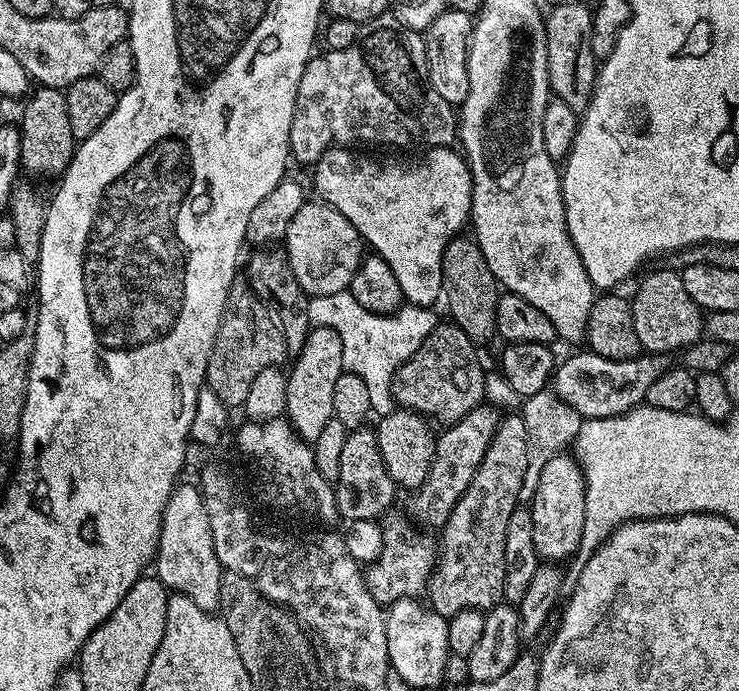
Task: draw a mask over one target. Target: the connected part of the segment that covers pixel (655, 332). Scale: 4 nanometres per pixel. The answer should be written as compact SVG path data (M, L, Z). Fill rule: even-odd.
M671 267L652 272L636 288L636 297L631 297L634 331L638 333L641 349L648 354L679 353L691 344L698 343L705 335L702 309L682 286L680 272Z

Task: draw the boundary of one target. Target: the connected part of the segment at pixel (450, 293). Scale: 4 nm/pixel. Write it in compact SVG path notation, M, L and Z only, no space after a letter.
M461 234L452 240L444 251L442 258L442 278L444 279L443 295L448 300L448 312L451 319L464 333L472 339L472 343L483 346L488 339L496 336L496 302L498 285L490 266L486 266L486 258L475 239Z

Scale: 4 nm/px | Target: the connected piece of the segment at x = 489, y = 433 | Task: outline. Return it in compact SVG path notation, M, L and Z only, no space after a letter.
M481 402L477 408L470 410L470 414L466 414L455 424L447 425L441 431L444 433L439 433L425 481L420 488L415 489L413 495L416 497L412 500L412 516L418 523L425 524L428 528L436 528L435 530L443 529L458 498L462 498L462 494L466 494L466 486L474 482L474 474L482 458L486 458L486 450L501 419L501 413L496 413L488 402Z

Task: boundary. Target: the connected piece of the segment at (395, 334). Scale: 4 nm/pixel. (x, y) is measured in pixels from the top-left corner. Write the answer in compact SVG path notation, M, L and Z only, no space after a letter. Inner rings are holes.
M352 292L313 296L308 306L313 327L333 328L342 340L345 371L358 374L366 382L372 412L383 417L395 410L392 382L396 372L418 350L419 346L436 329L439 317L433 309L401 305L395 313L379 315L359 305Z

